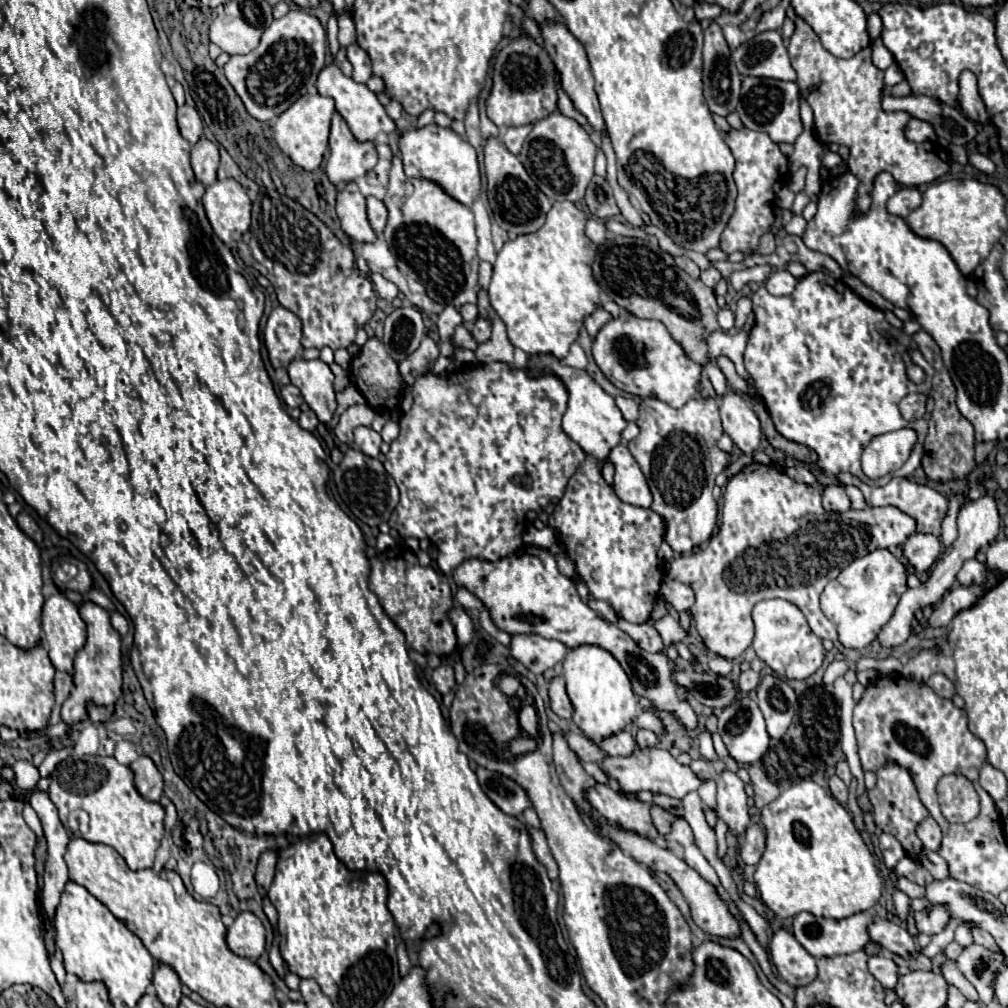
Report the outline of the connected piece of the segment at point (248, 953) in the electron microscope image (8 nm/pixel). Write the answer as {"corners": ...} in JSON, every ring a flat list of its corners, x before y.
{"corners":[[240,912,226,932,226,942,234,954,258,960,266,948,264,926,252,912]]}

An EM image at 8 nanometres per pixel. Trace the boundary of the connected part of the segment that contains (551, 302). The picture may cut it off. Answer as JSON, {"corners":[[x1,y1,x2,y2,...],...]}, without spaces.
{"corners":[[554,202,546,224,536,234,524,234,516,240,508,240,498,252,488,296,492,308,506,324,508,340,514,348,522,348,532,356,552,354,562,360,568,354,570,344,578,338,584,316,600,304,598,286,592,278,592,254,596,254,596,246,584,234,584,224,586,216,572,202]]}

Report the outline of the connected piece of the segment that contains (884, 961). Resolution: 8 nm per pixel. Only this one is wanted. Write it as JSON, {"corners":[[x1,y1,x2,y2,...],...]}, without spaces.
{"corners":[[872,956,868,960,868,970,870,974,886,988,886,990,896,990,898,984,898,966,894,960,890,958,882,958,882,956]]}

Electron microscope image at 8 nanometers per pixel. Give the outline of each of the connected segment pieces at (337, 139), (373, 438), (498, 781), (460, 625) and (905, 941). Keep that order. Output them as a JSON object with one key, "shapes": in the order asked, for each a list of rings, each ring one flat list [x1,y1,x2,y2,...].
{"shapes":[[[336,112,330,128,330,158,326,174,334,186,344,186,360,176,366,176,378,162,372,142,356,142,344,118]],[[358,426,354,430,354,444,368,456,376,458,380,454,380,444,382,444,382,438,378,432,374,432,372,428,366,428,366,426]],[[478,766,476,774,478,774,482,790,502,812,506,812,510,816,522,816,524,810,532,808,532,802,530,802,526,790,520,784,516,784,514,780,510,780,498,772,490,772,484,766]],[[454,608,450,612,450,618,452,618,452,624,456,628,456,636,460,640,460,646,468,644,472,640,472,634,474,634,472,632,472,620,470,620,470,616,464,612,464,608]],[[874,920,874,924,868,926,868,934,874,942,884,946,892,954,902,956,904,960,910,960,916,956,916,944,912,936,902,926,896,926,894,922]]]}

